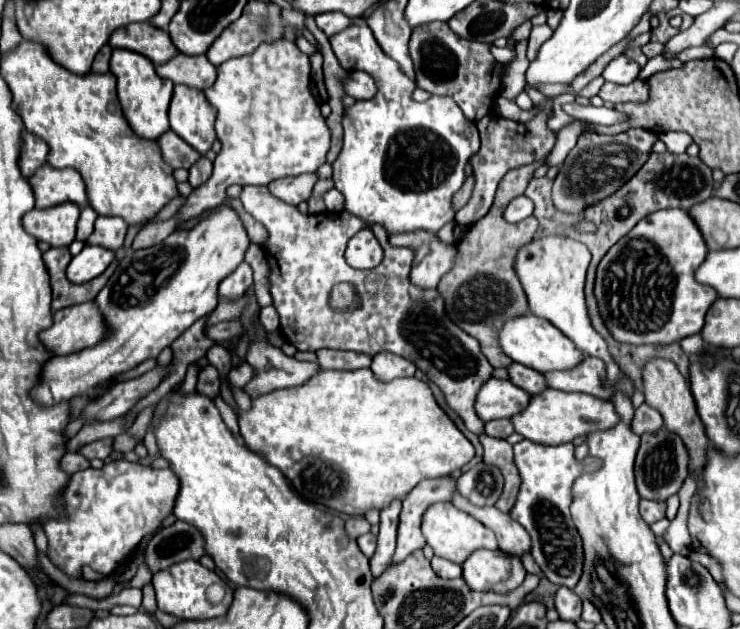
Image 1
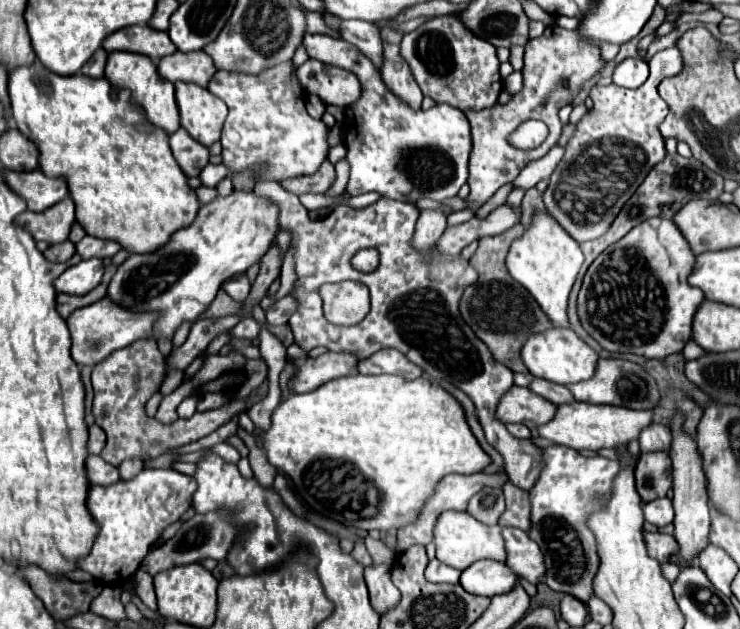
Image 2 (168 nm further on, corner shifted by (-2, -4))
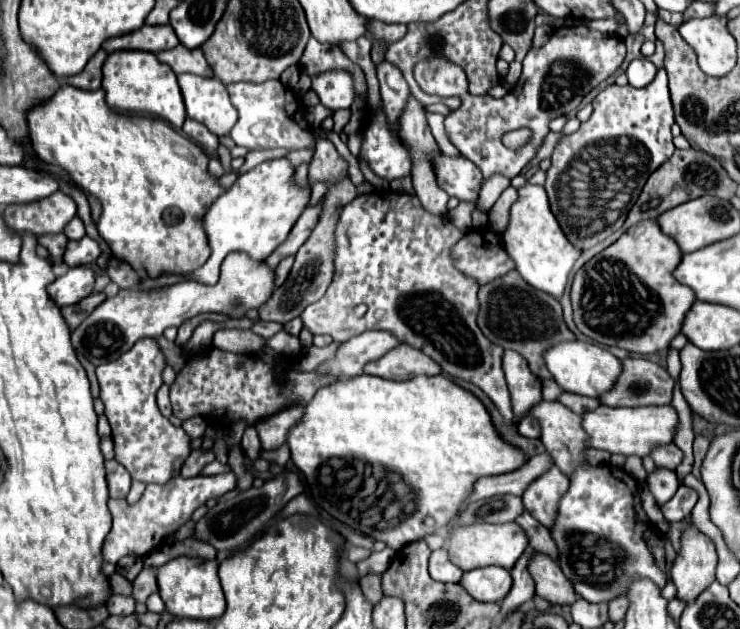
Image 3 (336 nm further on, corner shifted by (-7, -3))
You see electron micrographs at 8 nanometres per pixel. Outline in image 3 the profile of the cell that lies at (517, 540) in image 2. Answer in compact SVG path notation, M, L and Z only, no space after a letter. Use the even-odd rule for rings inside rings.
M529 549L529 565L527 565L533 581L535 581L535 593L547 599L553 605L569 605L575 601L575 591L571 589L571 583L563 577L563 571L559 569L557 561L541 551Z

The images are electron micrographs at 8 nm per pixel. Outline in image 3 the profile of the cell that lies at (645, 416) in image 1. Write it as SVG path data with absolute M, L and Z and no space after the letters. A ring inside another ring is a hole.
M669 443L669 445L655 445L653 451L651 451L651 459L655 461L657 467L675 469L675 467L681 463L683 453L681 453L681 449L679 449L675 443Z

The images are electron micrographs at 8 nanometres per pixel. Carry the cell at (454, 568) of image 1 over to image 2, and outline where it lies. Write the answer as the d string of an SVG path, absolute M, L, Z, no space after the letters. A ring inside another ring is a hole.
M430 560L426 566L426 580L430 582L446 582L446 584L456 584L460 578L460 570L442 564L440 560Z

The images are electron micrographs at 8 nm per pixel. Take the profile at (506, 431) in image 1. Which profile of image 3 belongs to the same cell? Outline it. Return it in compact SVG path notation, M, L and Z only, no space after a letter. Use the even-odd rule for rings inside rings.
M523 417L523 421L517 423L517 429L523 437L539 437L539 425L535 425L531 417Z

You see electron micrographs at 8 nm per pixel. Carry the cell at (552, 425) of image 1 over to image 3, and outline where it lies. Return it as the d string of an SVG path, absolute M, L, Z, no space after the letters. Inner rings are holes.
M599 405L595 411L581 415L581 425L589 435L587 445L593 449L621 453L621 455L649 455L653 445L663 445L673 441L677 427L677 411L673 405L663 407L607 407Z

